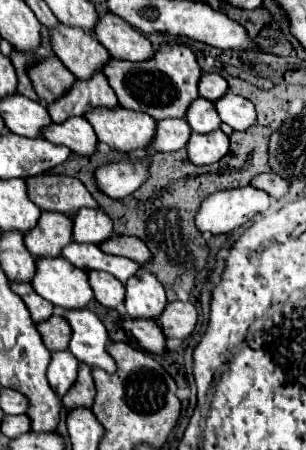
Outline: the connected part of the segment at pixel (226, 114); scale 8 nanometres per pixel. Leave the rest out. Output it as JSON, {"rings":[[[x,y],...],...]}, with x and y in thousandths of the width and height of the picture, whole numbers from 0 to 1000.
{"rings":[[[758,204],[706,227],[706,244],[732,276],[784,293],[810,289],[837,271],[837,236],[810,218],[771,213]]]}

